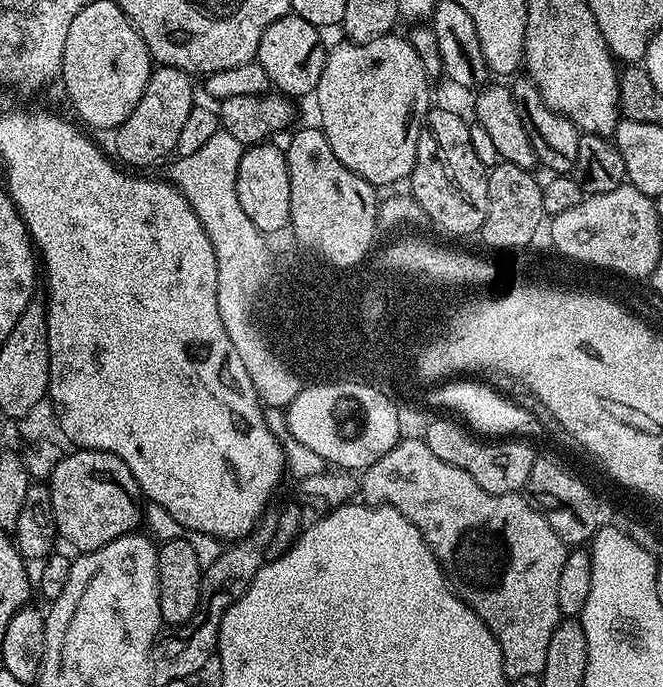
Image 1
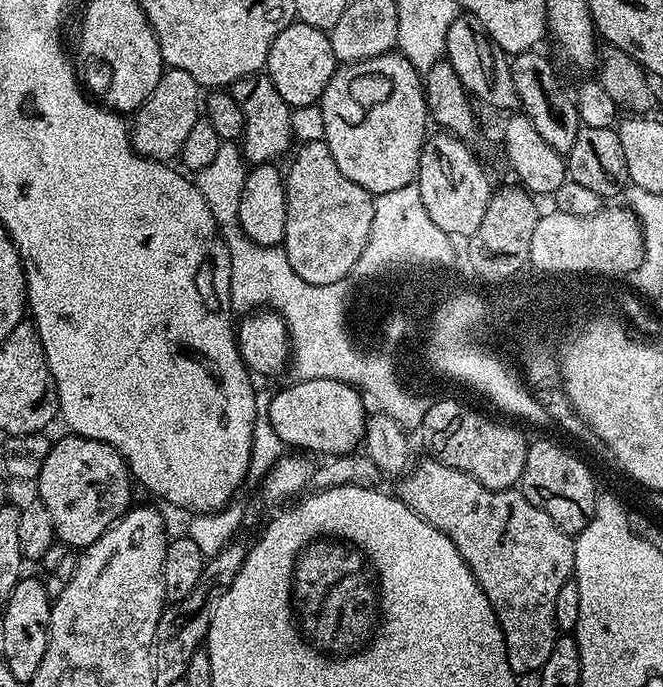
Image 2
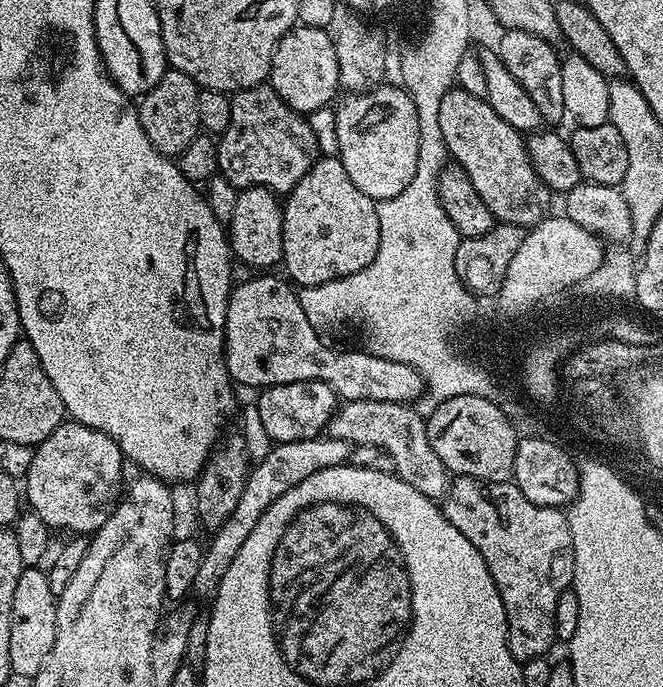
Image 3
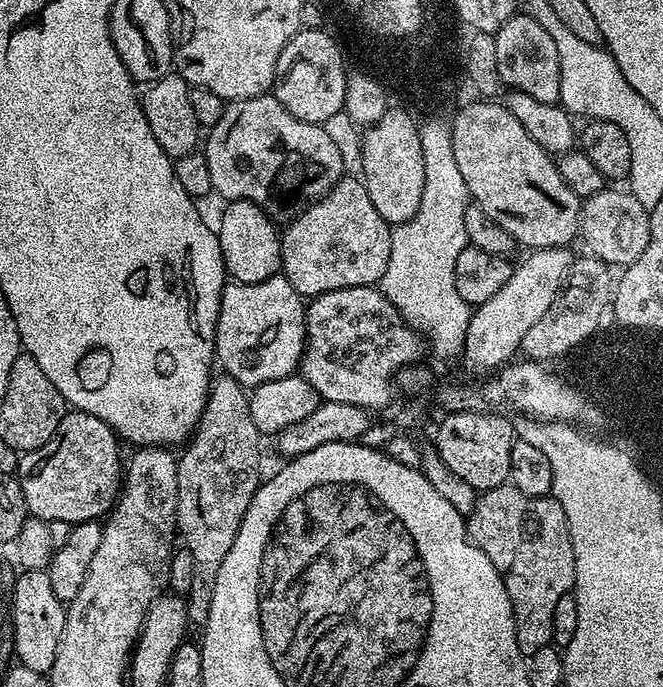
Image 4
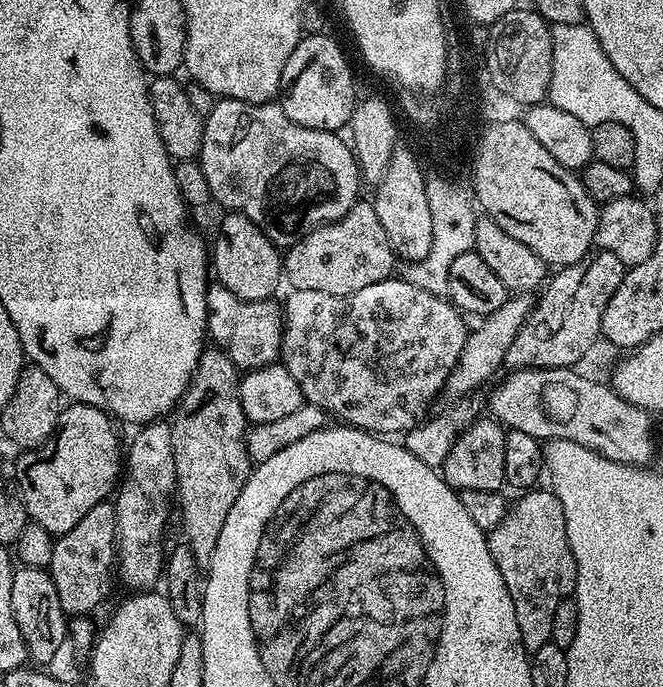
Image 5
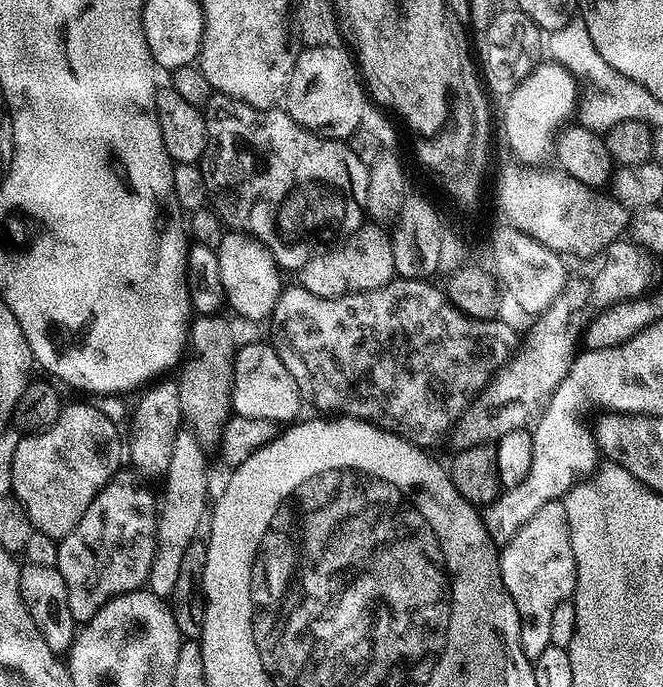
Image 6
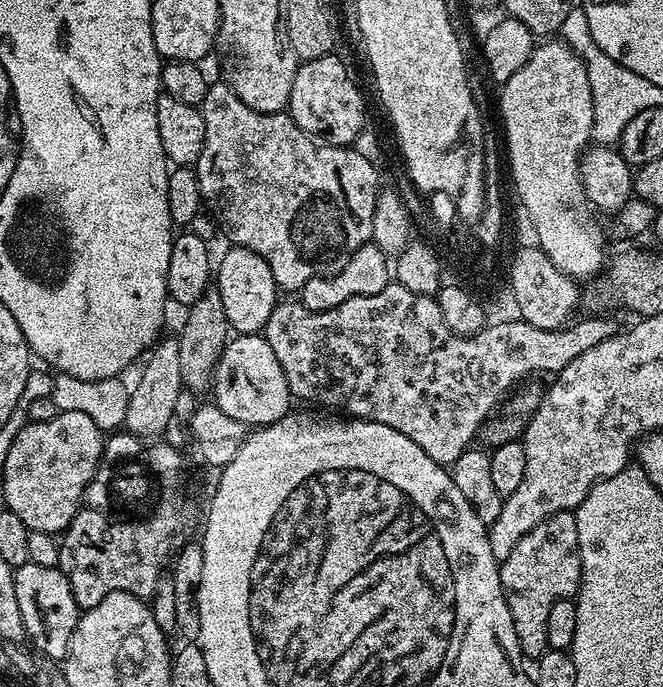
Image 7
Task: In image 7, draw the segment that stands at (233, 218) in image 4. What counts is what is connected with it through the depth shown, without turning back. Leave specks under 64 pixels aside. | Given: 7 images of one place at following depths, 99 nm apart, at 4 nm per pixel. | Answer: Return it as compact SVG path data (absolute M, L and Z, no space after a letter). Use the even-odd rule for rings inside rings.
M235 246L229 249L221 258L220 264L218 260L214 268L214 286L222 298L222 307L226 309L229 329L236 334L263 333L266 322L278 303L274 274L270 274L266 258L254 254L254 250Z

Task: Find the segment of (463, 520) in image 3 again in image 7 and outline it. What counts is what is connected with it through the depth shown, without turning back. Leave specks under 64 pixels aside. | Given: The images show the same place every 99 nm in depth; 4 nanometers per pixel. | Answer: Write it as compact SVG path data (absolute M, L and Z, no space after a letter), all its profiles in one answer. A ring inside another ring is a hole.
M575 511L559 512L534 526L510 550L510 558L500 564L500 581L504 597L514 618L514 634L518 634L518 646L522 654L532 662L549 651L546 638L546 617L550 606L559 600L570 600L580 590L580 547L578 546L578 522Z

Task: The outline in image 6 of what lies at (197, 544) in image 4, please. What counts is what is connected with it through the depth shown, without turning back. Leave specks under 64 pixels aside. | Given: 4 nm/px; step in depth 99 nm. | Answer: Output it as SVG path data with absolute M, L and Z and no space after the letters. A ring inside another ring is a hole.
M220 314L197 315L191 321L188 329L190 355L179 369L180 414L187 431L192 432L204 446L219 445L224 428L233 415L232 362L236 359L238 340L232 337L232 328L222 317Z

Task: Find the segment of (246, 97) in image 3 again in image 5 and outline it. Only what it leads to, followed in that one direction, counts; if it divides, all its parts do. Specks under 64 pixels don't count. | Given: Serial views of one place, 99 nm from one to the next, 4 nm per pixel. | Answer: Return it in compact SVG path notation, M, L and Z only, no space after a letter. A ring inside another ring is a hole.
M217 99L214 110L203 117L204 133L202 134L202 146L200 147L199 162L202 166L202 174L206 174L206 182L210 185L212 200L228 212L241 212L250 222L254 222L270 238L270 242L281 250L287 250L298 243L303 236L310 234L315 228L329 224L335 220L341 220L352 207L356 205L361 195L362 181L360 168L356 165L356 154L352 151L349 141L343 140L343 135L334 132L323 132L322 130L310 130L306 126L298 126L298 122L290 122L286 114L280 109L279 103L269 102L267 104L251 104L241 100Z

